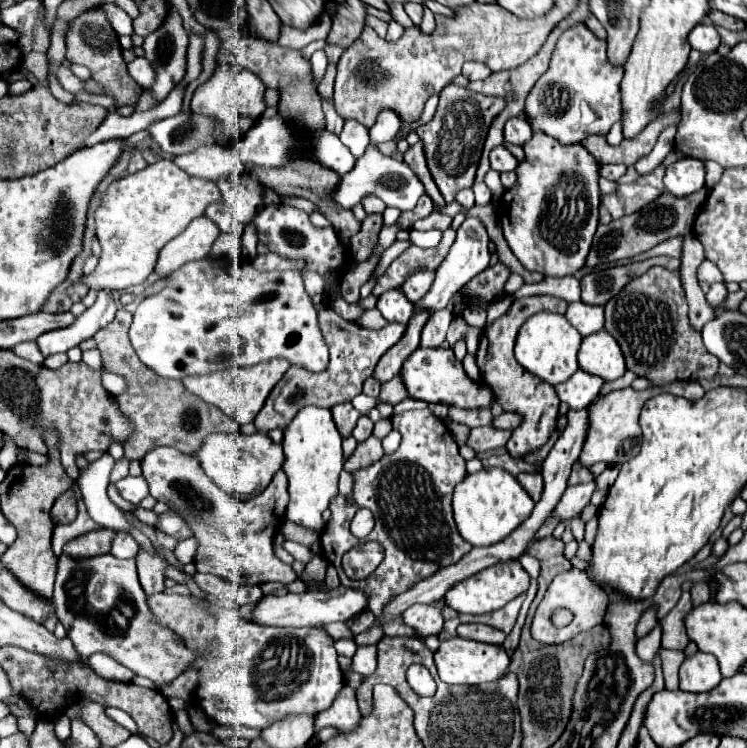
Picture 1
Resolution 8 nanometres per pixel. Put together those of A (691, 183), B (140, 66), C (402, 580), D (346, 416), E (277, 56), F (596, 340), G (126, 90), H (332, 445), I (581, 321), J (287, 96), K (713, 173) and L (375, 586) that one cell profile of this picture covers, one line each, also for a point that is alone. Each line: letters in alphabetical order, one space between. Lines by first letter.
A
B
C L
D
E J
F
G
H
I
K

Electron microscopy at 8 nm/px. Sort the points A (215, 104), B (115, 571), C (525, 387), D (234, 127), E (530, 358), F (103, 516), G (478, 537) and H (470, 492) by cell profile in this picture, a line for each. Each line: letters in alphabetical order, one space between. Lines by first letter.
A D
B
C
E
F
G H

